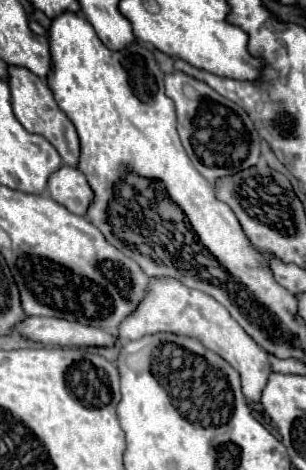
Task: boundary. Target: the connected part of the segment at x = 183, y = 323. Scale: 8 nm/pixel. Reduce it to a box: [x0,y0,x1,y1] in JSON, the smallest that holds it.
[118,276,270,410]

